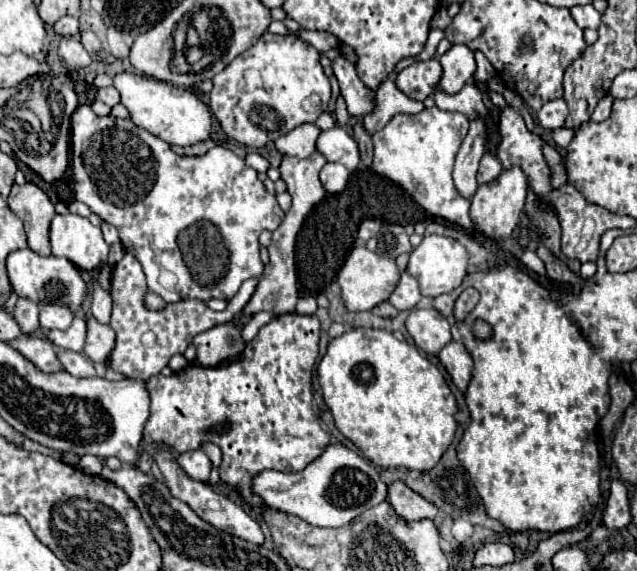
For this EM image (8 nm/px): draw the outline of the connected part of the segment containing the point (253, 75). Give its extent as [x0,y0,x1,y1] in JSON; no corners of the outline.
[209,32,331,148]

